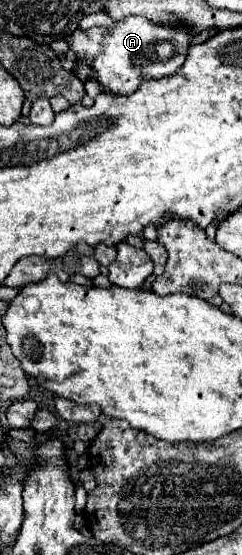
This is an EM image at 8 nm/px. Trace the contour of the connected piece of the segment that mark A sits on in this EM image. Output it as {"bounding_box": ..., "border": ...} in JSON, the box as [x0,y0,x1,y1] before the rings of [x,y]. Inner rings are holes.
{"bounding_box":[68,17,194,95],"border":[[[126,17],[106,31],[104,27],[76,29],[68,41],[76,57],[94,69],[94,79],[104,85],[106,93],[130,95],[146,79],[174,75],[184,65],[192,37],[194,33],[186,25],[160,25],[144,17]]]}

